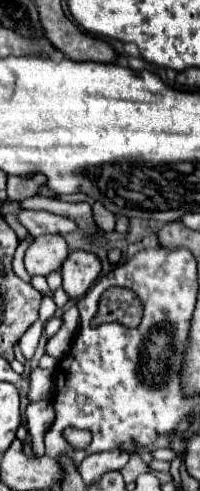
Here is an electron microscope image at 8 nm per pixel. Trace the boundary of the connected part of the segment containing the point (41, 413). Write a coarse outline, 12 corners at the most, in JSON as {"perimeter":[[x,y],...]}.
{"perimeter":[[50,401],[26,407],[26,427],[36,457],[44,455],[44,435],[52,425]]}

